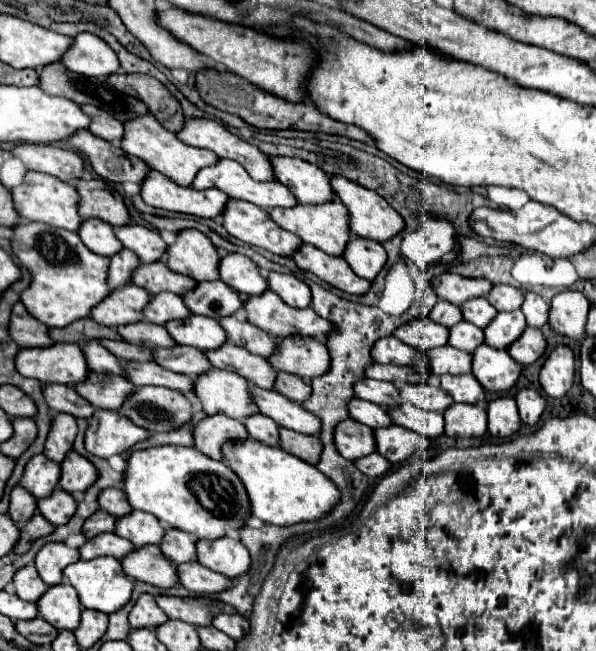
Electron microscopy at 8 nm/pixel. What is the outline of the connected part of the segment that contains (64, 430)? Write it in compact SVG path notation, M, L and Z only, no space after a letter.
M58 413L52 421L52 431L46 439L46 447L44 447L44 455L56 463L62 463L66 453L72 451L74 439L78 433L78 425L76 419L72 415L66 413Z

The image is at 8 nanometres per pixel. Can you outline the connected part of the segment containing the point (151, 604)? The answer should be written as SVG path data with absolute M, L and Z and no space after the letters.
M140 595L128 619L132 629L156 629L168 621L168 617L164 617L164 611L158 609L152 595Z

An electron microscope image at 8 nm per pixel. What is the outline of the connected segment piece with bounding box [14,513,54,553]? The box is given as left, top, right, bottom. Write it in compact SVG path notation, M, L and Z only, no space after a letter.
M36 513L36 517L32 521L28 521L28 525L24 525L24 529L20 529L20 541L16 543L16 553L28 553L32 543L40 537L46 537L54 531L54 525L48 523L40 513Z

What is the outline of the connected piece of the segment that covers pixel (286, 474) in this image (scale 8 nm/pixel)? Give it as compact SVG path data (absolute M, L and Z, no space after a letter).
M246 439L236 443L226 443L222 447L224 463L242 479L250 503L252 503L252 515L260 517L264 523L288 527L296 523L316 521L326 517L334 507L336 501L340 501L340 491L324 473L318 471L318 467L286 453L278 447L268 447L260 441Z

